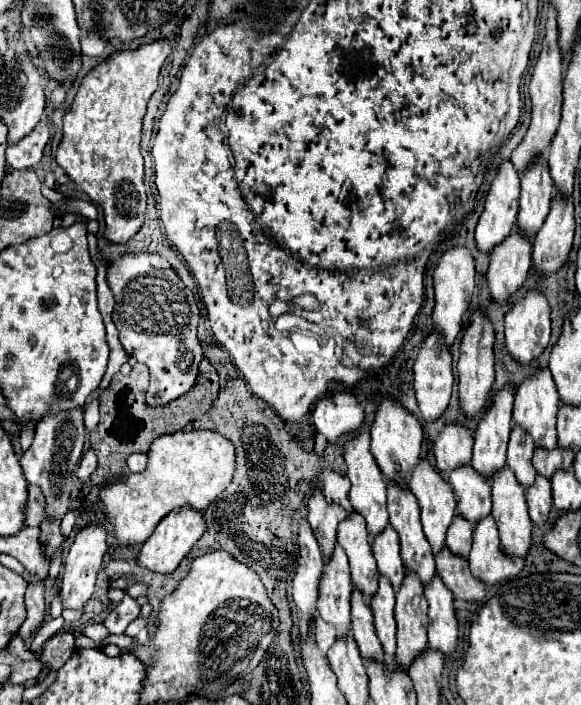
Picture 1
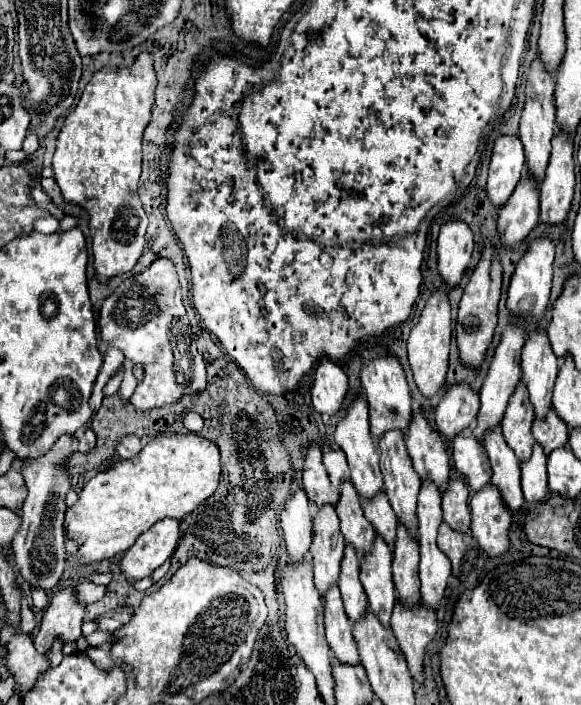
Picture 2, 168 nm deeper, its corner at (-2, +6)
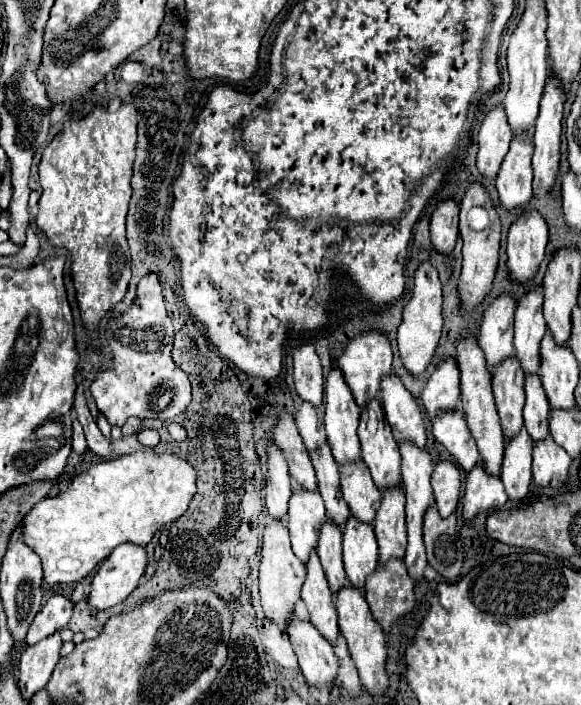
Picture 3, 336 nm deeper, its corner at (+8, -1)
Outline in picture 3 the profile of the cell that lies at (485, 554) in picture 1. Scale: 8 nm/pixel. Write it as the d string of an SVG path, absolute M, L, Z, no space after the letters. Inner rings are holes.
M483 464L473 468L465 480L465 496L463 496L463 518L473 520L477 514L485 510L499 510L507 502L503 484L495 476L487 476Z

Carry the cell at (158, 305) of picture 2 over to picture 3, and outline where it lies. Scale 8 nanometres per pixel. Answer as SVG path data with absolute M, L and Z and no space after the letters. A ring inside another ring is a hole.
M151 272L139 280L137 296L127 312L107 318L105 338L113 358L109 368L97 372L91 384L91 396L111 424L123 426L131 416L169 422L189 406L191 382L171 358L175 330L163 304L157 274Z

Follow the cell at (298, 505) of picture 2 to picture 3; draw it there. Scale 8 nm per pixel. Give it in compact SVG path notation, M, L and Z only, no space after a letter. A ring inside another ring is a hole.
M275 444L269 446L269 468L267 468L267 486L265 486L265 506L271 518L287 524L287 512L289 512L289 498L293 494L291 488L291 476L285 468L285 458L281 456L279 448Z

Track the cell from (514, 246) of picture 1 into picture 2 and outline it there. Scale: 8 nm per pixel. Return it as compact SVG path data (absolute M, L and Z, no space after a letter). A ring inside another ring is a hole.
M527 169L515 187L515 193L507 199L507 205L499 211L497 227L501 233L501 243L507 247L523 241L529 231L539 221L539 187L531 177L527 177Z

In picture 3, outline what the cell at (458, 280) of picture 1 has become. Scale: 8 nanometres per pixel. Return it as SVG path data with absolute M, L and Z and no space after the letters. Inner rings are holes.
M449 200L437 206L431 218L431 244L439 254L451 254L459 238L459 206Z

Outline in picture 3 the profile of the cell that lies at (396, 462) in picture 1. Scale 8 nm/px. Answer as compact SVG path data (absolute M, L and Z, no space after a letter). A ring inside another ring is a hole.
M365 332L359 334L355 340L349 342L347 350L343 352L343 356L337 360L337 366L343 372L343 378L347 382L347 386L351 388L357 406L363 410L371 400L377 400L381 396L381 378L391 374L391 346L387 336L383 336L381 332Z

